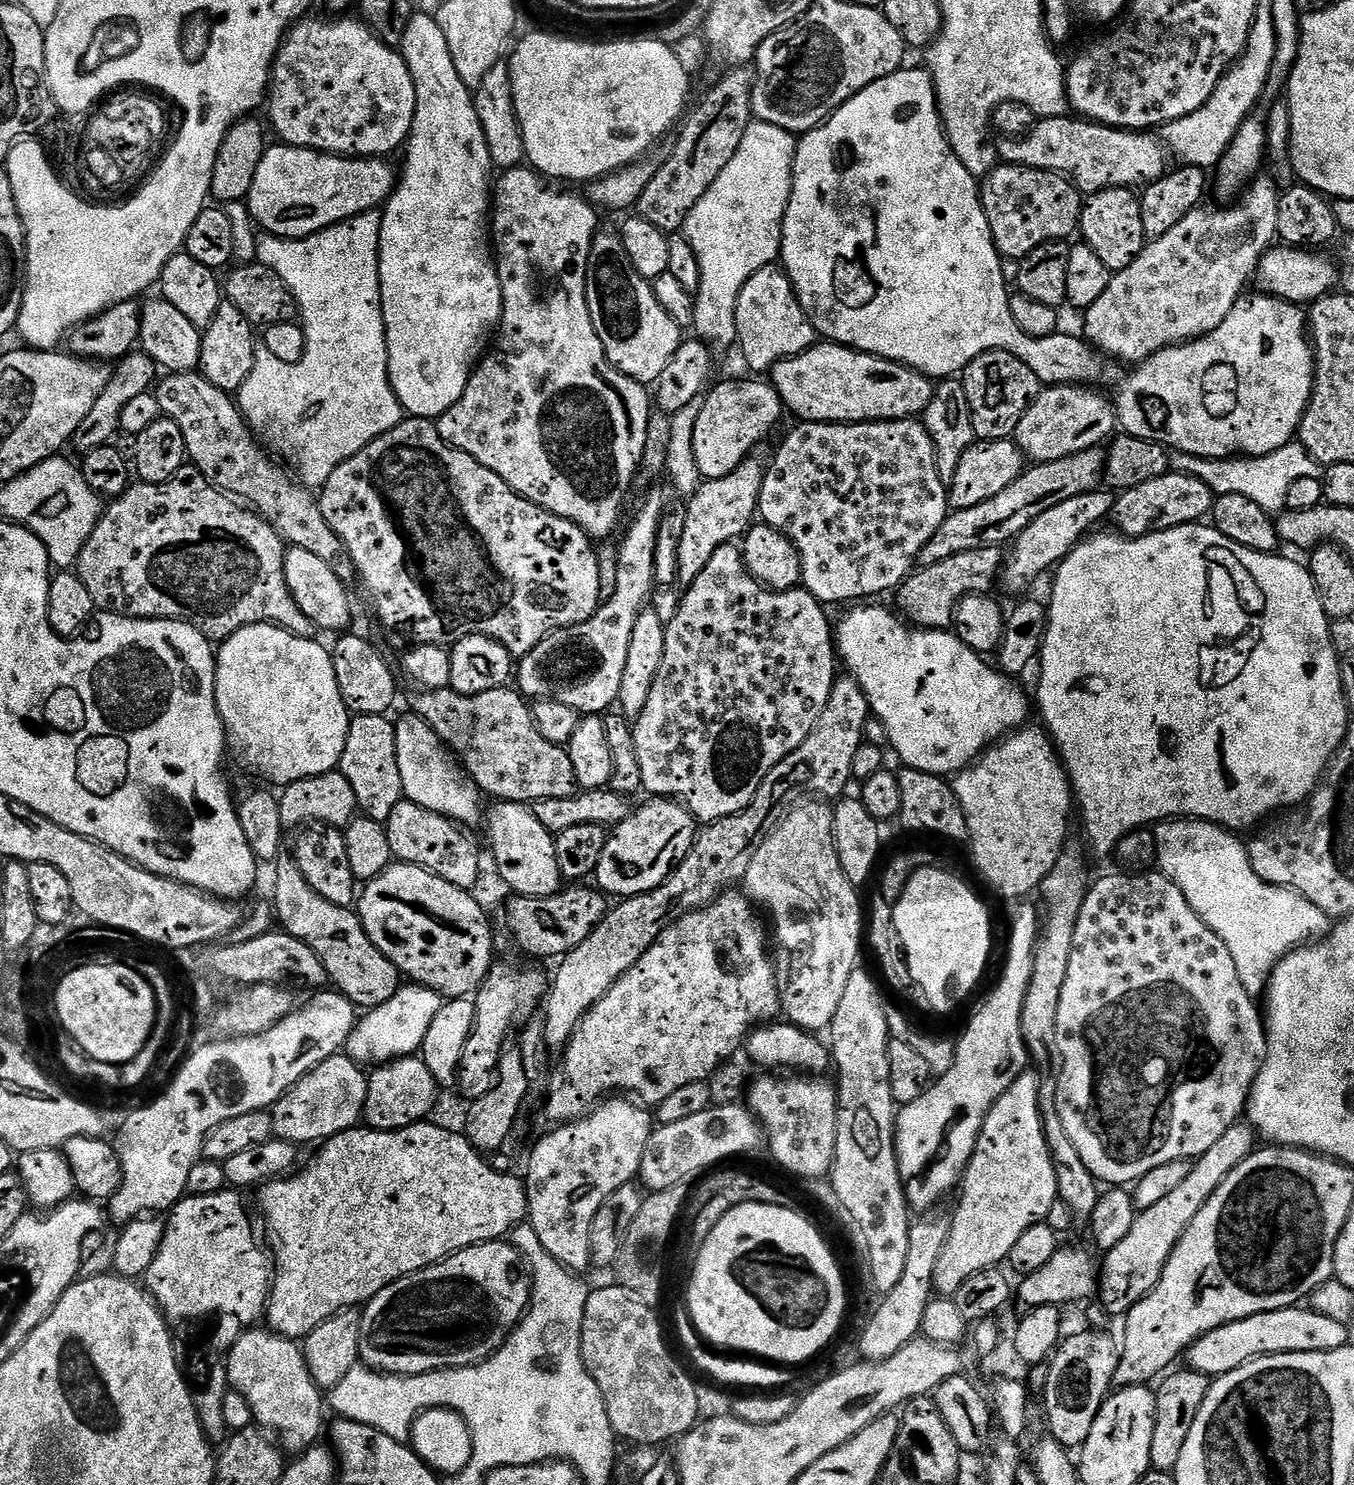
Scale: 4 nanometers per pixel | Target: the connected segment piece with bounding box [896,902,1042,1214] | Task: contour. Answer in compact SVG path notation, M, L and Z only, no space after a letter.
M1028 902L1020 906L1012 916L1004 973L996 989L989 994L988 1001L965 1026L960 1040L955 1041L956 1057L952 1067L925 1090L918 1102L910 1102L899 1109L896 1118L896 1157L908 1207L913 1213L931 1213L935 1209L932 1207L952 1187L953 1191L961 1183L976 1149L984 1120L998 1098L1010 1090L1029 1063L1028 1048L1022 1038L1022 1002L1026 1002L1026 990L1034 970L1033 955L1042 924L1039 919L1036 921L1036 912Z

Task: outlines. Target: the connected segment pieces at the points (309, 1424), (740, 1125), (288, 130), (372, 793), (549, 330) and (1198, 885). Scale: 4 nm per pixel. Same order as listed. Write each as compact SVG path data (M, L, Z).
M260 1326L253 1327L244 1331L226 1353L226 1367L231 1391L250 1402L253 1421L274 1434L285 1453L299 1454L317 1447L316 1439L326 1428L326 1400L306 1366L304 1349L297 1341Z
M743 1103L710 1106L702 1110L702 1114L693 1114L682 1122L661 1124L653 1131L652 1137L646 1142L638 1180L649 1193L661 1192L666 1190L666 1186L678 1186L691 1181L691 1176L699 1177L705 1170L723 1165L720 1163L731 1156L752 1152L759 1144L761 1147L760 1121Z
M312 14L297 20L289 28L272 64L272 78L266 97L267 123L270 128L272 123L273 130L280 135L277 137L291 148L312 148L329 156L391 157L391 152L407 141L416 113L416 95L410 70L403 55L382 42L363 19L328 19L332 20L319 20Z
M353 715L338 765L338 770L354 790L357 809L372 820L381 822L386 822L390 814L394 814L394 806L405 799L402 744L398 739L397 725L395 728L388 719L387 715Z
M528 166L501 171L495 181L494 203L490 208L490 240L494 245L494 259L500 275L504 299L498 335L495 337L494 347L477 364L476 371L469 378L462 398L458 398L458 402L450 406L450 410L443 412L435 421L435 425L438 434L447 444L470 454L470 458L482 462L486 470L494 470L494 474L498 474L498 478L502 478L502 482L506 482L506 486L510 486L519 496L534 502L539 508L546 509L558 518L566 518L574 522L587 536L592 537L593 541L604 542L608 540L607 536L619 526L620 507L623 506L628 491L637 483L637 472L640 471L643 450L646 447L650 392L645 385L622 374L609 362L604 353L602 338L598 338L598 330L594 330L594 322L590 318L590 306L586 302L586 278L590 250L598 231L597 209L589 204L583 195L575 196L572 192L559 192L558 189L547 188L544 184L547 184L545 177Z
M1173 818L1159 821L1154 835L1155 867L1186 894L1194 914L1226 942L1226 950L1230 950L1238 969L1238 982L1246 986L1246 994L1263 997L1268 979L1283 956L1328 935L1330 917L1296 889L1266 883L1254 870L1245 841L1229 829L1209 820Z

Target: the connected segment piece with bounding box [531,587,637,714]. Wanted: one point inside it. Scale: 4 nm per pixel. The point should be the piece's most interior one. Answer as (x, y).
(585, 661)

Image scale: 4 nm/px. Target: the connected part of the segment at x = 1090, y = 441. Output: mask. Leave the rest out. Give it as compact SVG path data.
M1092 386L1045 387L1016 427L1014 439L1020 451L1029 461L1045 464L1103 445L1103 440L1107 441L1117 431L1118 421L1113 401L1100 392L1103 391Z

